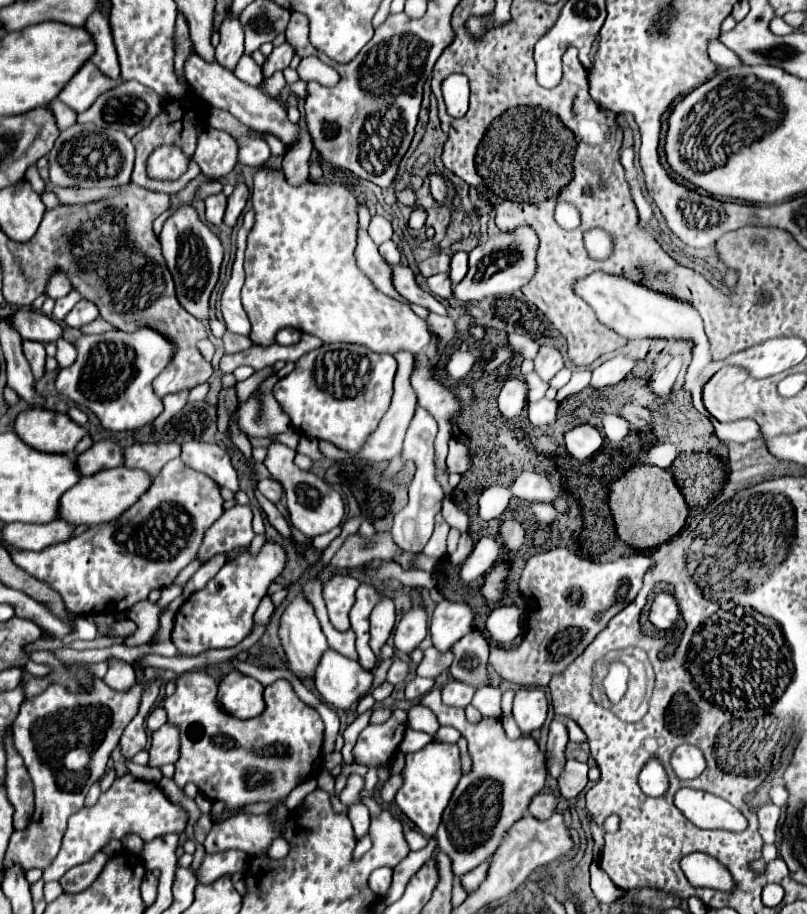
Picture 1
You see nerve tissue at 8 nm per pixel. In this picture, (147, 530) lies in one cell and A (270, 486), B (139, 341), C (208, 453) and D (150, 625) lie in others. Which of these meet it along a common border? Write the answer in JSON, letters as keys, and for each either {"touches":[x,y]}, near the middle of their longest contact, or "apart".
{"A":"apart","B":"apart","C":{"touches":[200,471]},"D":{"touches":[136,604]}}

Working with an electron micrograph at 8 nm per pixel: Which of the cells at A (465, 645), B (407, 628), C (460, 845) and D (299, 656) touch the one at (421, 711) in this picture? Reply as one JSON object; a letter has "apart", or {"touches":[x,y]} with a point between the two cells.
{"A":"apart","B":"apart","C":{"touches":[431,711]},"D":"apart"}

